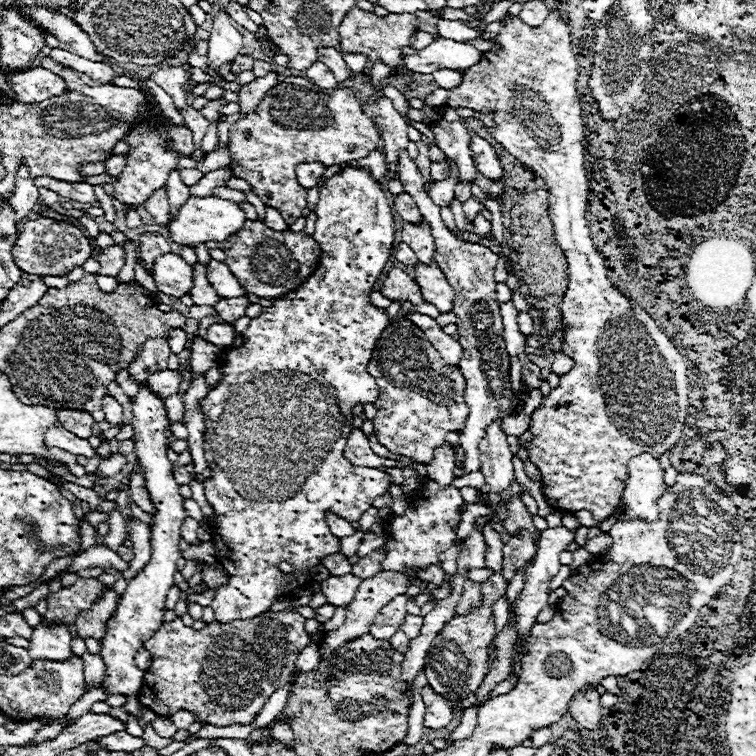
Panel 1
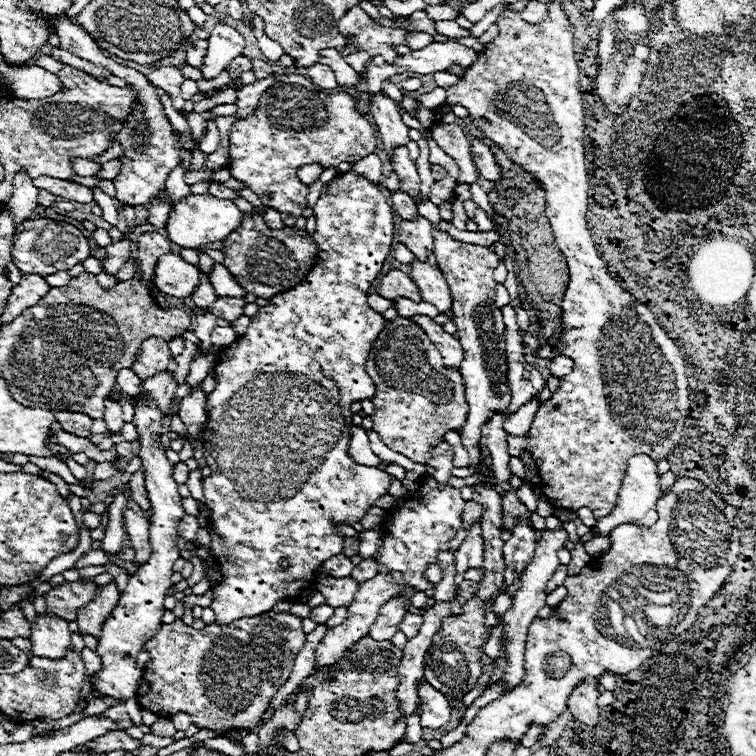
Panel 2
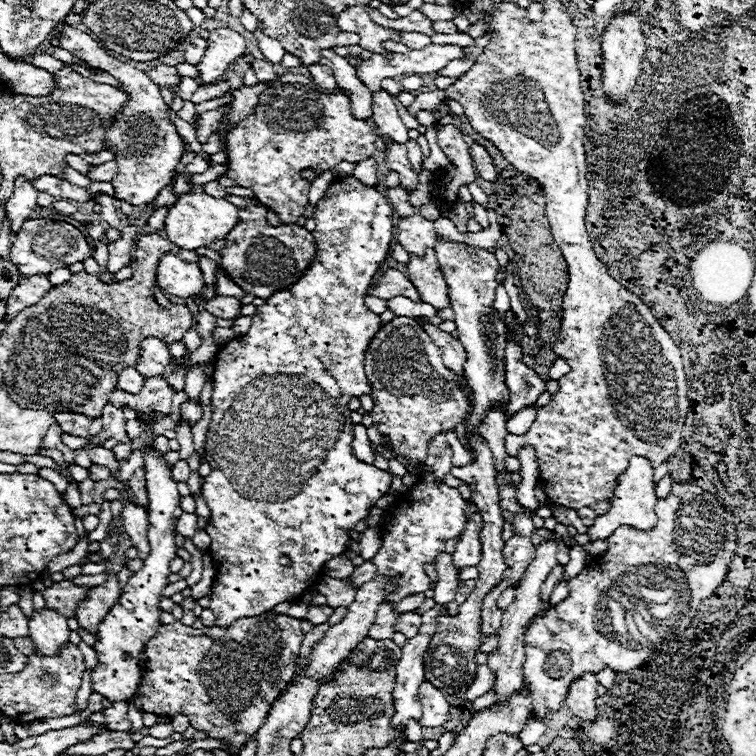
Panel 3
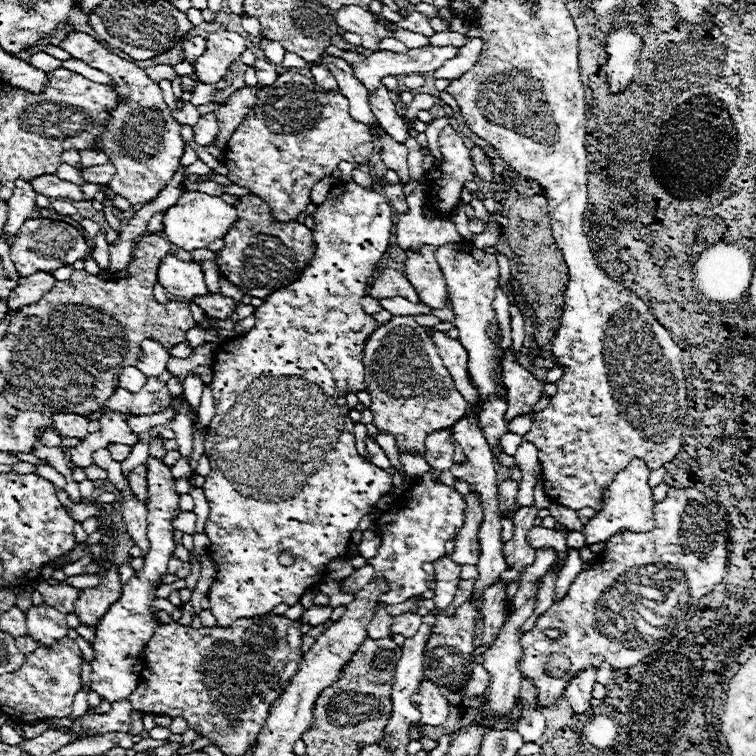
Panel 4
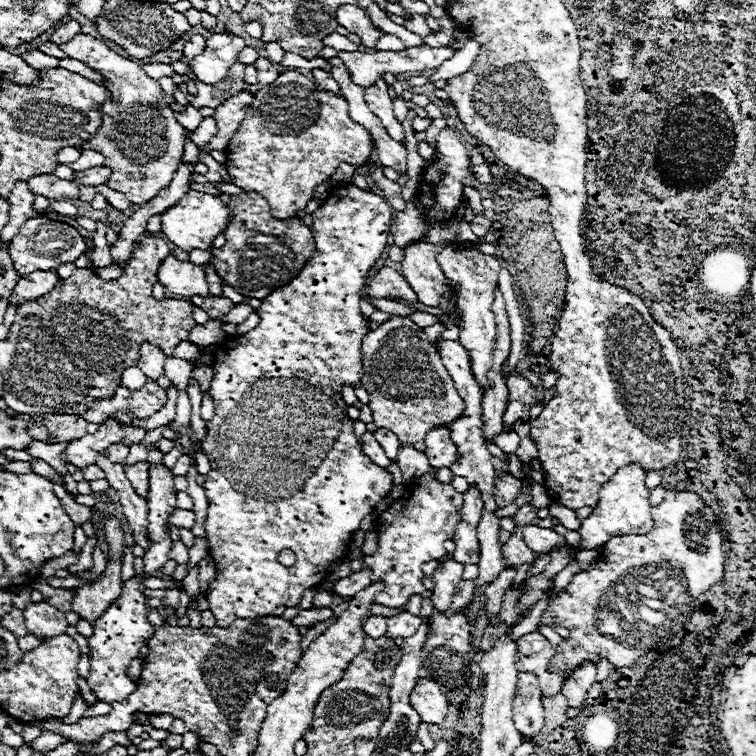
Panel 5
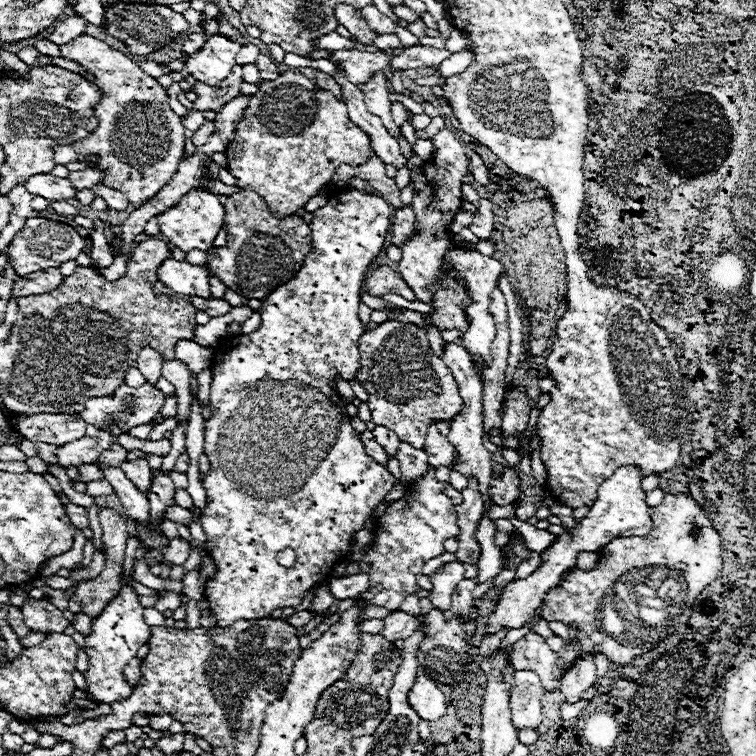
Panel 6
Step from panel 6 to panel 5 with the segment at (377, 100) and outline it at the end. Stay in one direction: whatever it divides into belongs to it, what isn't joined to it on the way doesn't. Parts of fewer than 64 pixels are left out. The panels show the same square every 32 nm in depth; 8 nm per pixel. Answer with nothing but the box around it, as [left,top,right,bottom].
[366,76,404,140]

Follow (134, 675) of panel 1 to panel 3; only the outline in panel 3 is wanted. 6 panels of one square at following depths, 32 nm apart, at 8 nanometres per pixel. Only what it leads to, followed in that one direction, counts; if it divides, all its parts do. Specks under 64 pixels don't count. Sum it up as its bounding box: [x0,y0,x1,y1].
[92,448,182,702]

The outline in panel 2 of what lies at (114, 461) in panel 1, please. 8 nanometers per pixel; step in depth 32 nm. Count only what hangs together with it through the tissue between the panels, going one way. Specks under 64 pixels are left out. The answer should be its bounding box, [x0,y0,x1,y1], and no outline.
[92,458,122,480]

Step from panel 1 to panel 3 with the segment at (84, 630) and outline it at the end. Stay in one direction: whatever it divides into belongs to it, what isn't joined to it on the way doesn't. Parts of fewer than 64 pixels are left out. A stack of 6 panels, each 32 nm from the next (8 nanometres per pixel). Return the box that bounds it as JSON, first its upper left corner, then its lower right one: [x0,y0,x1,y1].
[76,574,120,634]

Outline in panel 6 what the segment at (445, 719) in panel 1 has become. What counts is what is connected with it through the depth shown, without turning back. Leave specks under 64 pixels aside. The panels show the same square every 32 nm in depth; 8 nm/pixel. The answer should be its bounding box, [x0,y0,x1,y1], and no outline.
[408,674,446,720]

